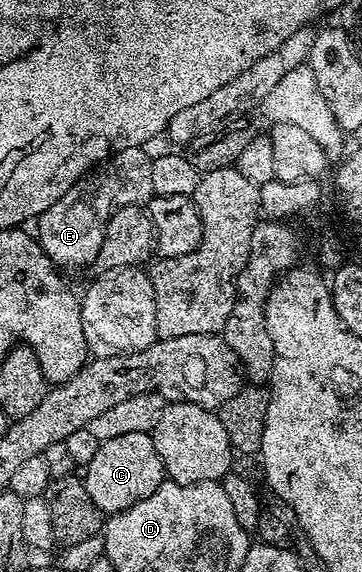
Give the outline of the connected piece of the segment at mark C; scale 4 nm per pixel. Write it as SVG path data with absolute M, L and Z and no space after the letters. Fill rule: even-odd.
M139 432L101 440L98 454L94 454L94 458L90 458L90 462L83 469L82 479L86 494L94 498L94 506L98 506L102 513L111 514L124 512L130 506L142 502L142 498L150 498L150 494L158 490L158 486L164 483L166 477L162 458L158 458L158 450L151 435Z

